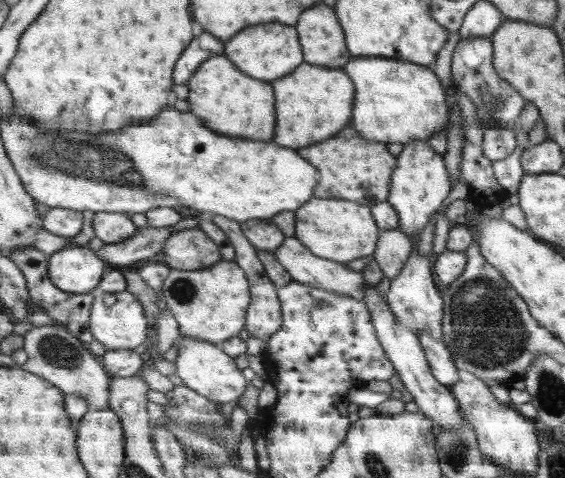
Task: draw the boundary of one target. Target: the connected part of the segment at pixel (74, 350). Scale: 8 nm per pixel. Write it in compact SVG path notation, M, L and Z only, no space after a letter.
M63 325L34 327L25 336L25 347L30 361L23 367L54 385L66 394L82 395L88 399L91 410L103 411L111 408L113 377L103 360L90 351L90 345L73 335L71 328Z

